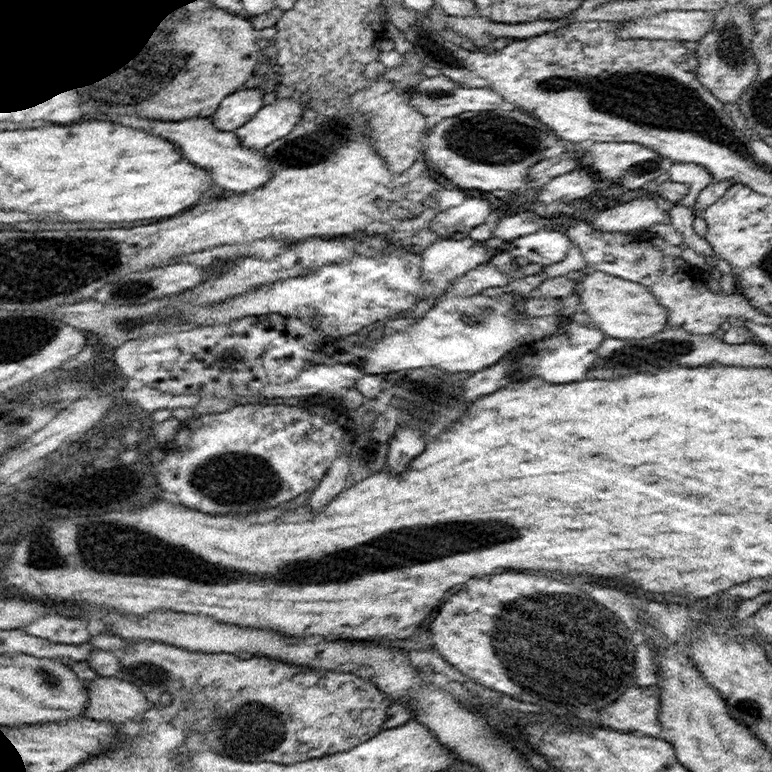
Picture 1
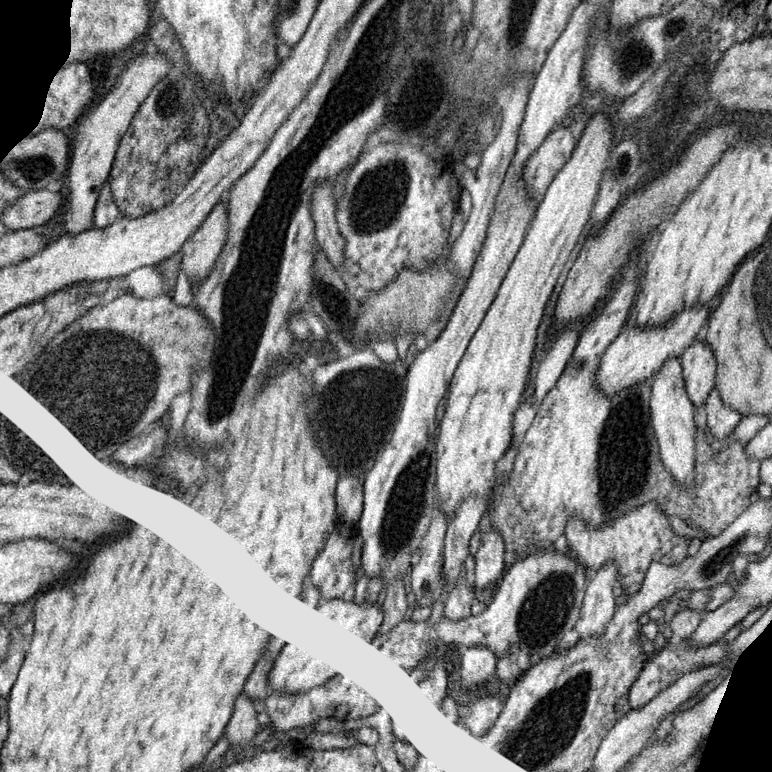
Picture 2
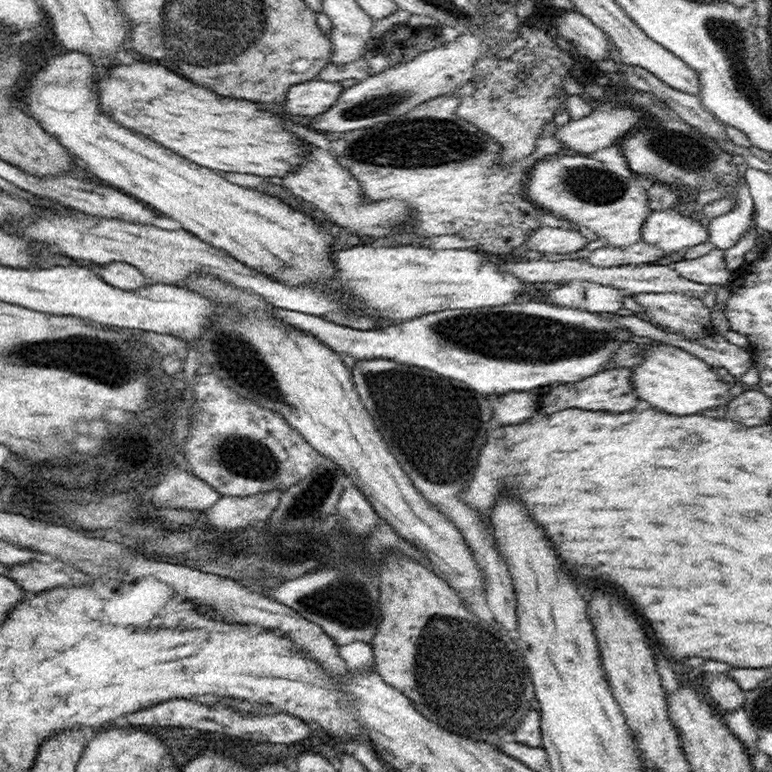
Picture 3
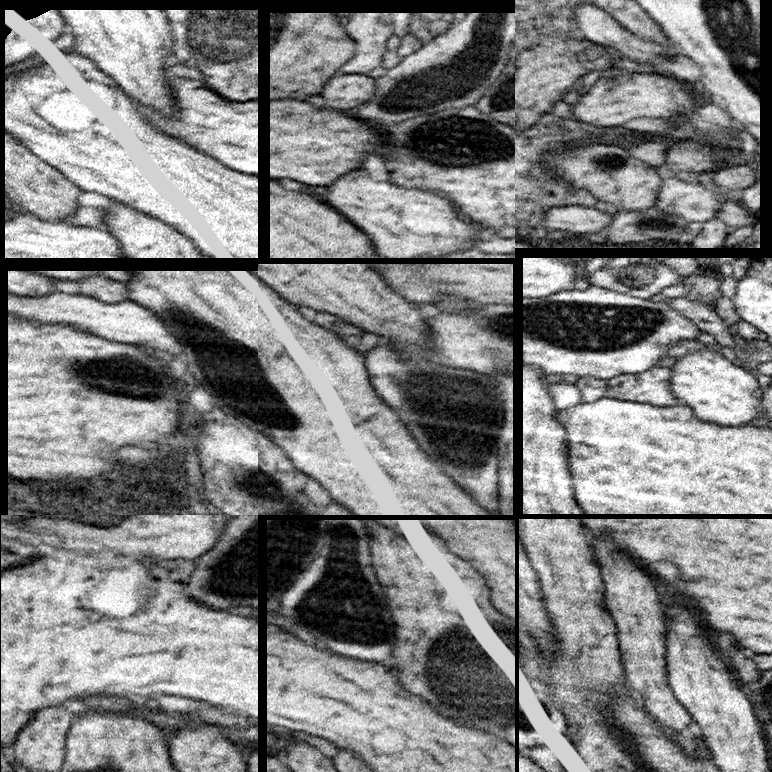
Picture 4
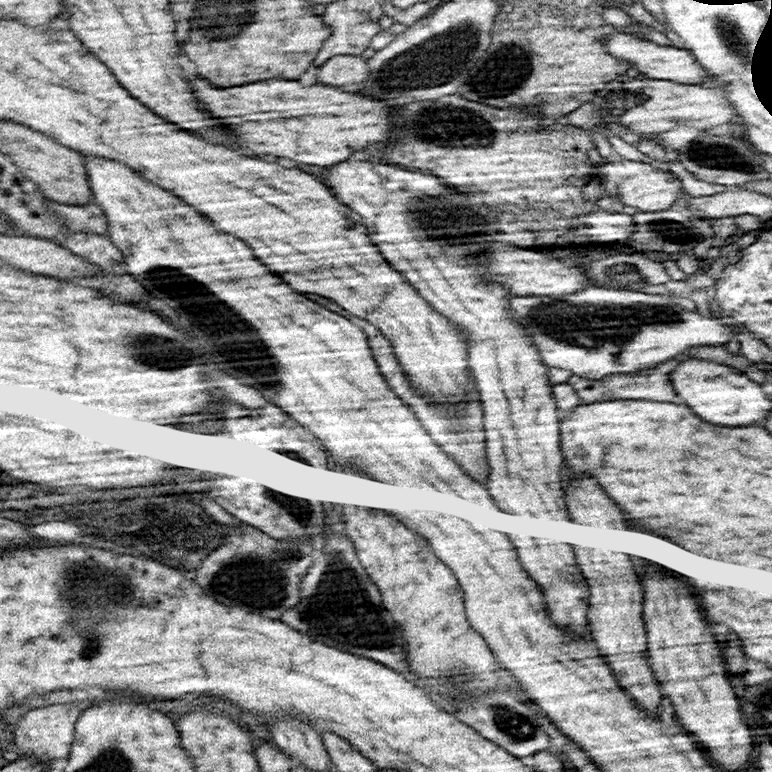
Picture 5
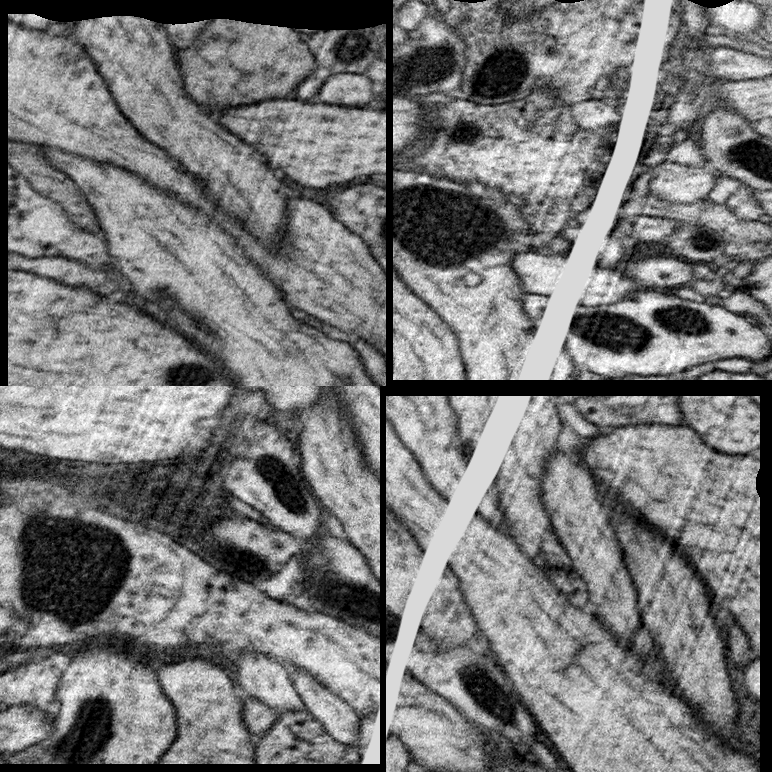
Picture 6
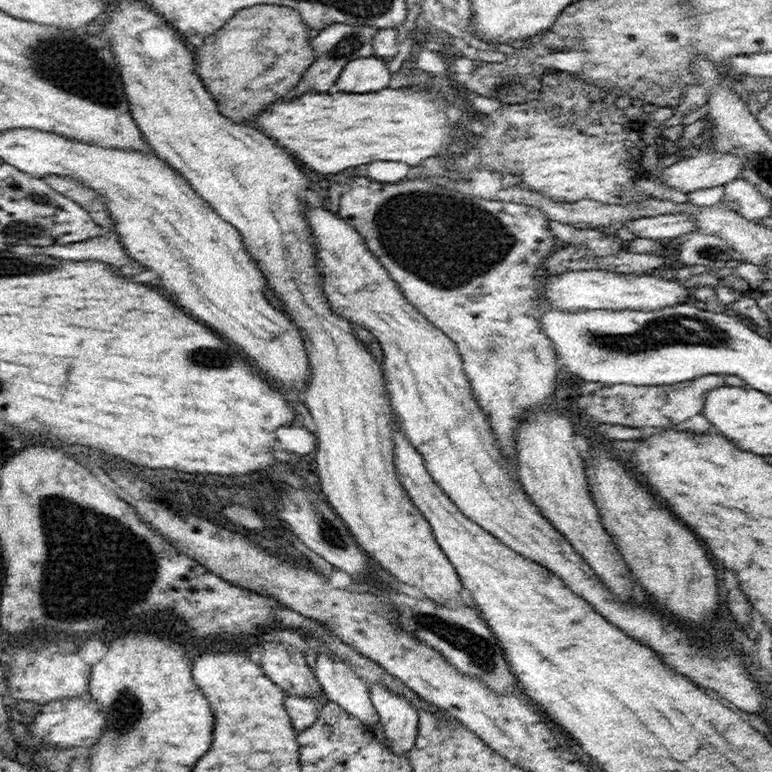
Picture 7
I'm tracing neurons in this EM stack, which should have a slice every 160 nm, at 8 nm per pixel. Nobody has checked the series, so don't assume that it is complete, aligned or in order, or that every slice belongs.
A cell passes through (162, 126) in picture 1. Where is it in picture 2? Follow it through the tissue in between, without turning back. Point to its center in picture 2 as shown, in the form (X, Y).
(632, 356)

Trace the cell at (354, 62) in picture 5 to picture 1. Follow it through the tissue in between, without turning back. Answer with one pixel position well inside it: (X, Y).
(238, 109)

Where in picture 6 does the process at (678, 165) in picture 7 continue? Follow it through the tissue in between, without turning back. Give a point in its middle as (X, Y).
(677, 183)

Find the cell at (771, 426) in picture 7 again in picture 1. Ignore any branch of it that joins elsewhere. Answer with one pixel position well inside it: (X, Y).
(622, 309)

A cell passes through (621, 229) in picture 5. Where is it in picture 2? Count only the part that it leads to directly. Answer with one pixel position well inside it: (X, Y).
(487, 564)

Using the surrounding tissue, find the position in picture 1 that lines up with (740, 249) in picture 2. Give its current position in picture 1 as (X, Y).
(121, 135)

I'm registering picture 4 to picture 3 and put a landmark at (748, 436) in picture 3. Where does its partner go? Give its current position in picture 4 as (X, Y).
(768, 444)

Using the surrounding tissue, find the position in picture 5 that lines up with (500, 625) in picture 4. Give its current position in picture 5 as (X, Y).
(481, 640)

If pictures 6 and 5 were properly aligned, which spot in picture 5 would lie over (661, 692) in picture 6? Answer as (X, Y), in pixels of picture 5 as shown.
(661, 689)

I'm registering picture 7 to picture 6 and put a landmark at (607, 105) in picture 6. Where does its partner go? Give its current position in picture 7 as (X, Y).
(621, 115)

